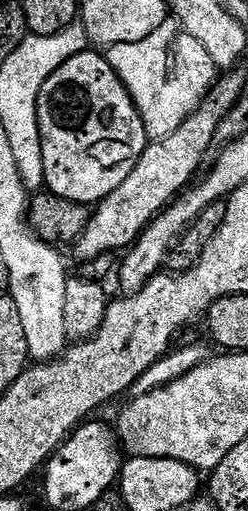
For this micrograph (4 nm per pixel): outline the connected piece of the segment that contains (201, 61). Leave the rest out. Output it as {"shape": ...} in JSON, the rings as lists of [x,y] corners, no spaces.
{"shape":[[[169,18],[162,26],[158,26],[158,30],[150,34],[150,38],[142,38],[142,42],[119,44],[107,49],[106,55],[110,66],[120,75],[126,86],[146,126],[149,141],[161,140],[174,134],[174,130],[178,130],[178,126],[182,126],[182,122],[193,116],[197,108],[204,103],[212,90],[212,85],[218,79],[217,66],[210,58],[210,54],[206,54],[206,46],[202,46],[202,42],[198,42],[198,38],[194,38],[194,34],[186,31],[175,18]]]}

